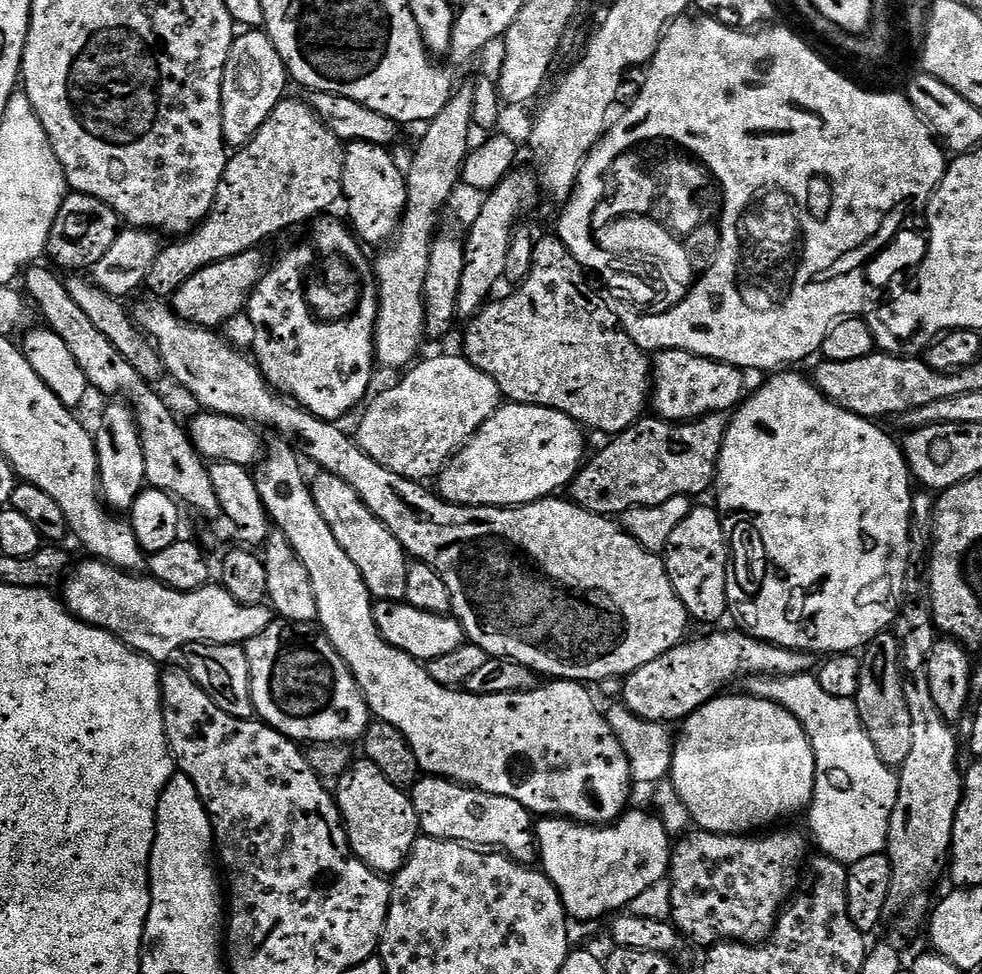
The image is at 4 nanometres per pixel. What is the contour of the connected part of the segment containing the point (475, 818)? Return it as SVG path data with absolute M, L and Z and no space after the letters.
M421 775L410 789L419 831L439 840L456 840L481 850L503 852L519 864L535 865L538 845L534 831L534 816L522 802L498 794L486 794L480 788L468 788L443 780L440 776Z

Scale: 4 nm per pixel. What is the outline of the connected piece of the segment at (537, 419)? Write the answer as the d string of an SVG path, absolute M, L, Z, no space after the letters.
M505 403L440 469L438 495L449 504L474 508L519 508L521 504L549 499L559 493L559 488L567 489L585 463L584 435L585 429L557 408Z

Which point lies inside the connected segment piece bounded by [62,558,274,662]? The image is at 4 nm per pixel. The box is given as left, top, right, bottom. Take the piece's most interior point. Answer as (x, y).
(148, 617)

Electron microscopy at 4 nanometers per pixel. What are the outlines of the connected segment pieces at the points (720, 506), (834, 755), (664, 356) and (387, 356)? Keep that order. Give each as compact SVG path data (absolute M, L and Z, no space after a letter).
M780 370L769 376L772 377L752 397L749 395L731 413L716 467L714 504L723 517L725 529L730 533L730 567L726 582L730 616L755 640L764 640L768 644L793 648L799 652L852 654L863 649L880 633L889 631L901 611L900 599L906 596L910 567L908 556L910 557L912 543L914 481L908 471L908 463L904 461L903 447L890 433L883 432L877 421L847 412L845 408L822 395L809 377L807 380L806 377L799 376L796 370Z
M812 674L802 676L754 676L747 681L747 695L757 696L763 700L772 700L780 704L787 712L794 714L798 722L804 725L808 739L812 742L816 759L816 795L807 809L807 831L812 831L811 839L821 853L831 860L851 866L854 862L862 862L862 858L870 858L870 854L884 852L888 847L888 827L890 814L894 810L894 802L898 802L898 786L900 777L893 769L886 767L882 758L878 758L878 750L874 750L874 742L866 734L856 709L855 699L838 698L826 694L819 685L817 677Z
M668 348L655 353L650 364L650 404L653 409L656 407L655 415L659 419L673 422L699 420L711 412L727 413L735 409L745 395L744 376L745 373L732 364Z
M471 86L457 87L452 93L450 102L442 106L442 110L433 120L427 121L423 129L424 137L412 156L412 165L407 165L406 179L408 182L408 201L404 207L404 217L400 220L400 226L396 230L394 239L383 249L380 257L375 257L374 271L376 282L380 289L380 309L376 319L376 358L381 365L388 368L400 368L404 370L417 359L416 351L420 343L426 340L424 331L424 279L426 278L426 266L430 266L430 250L432 242L437 235L436 215L448 204L452 191L462 180L464 160L470 151L468 139L474 133L472 115L474 114L474 90Z

